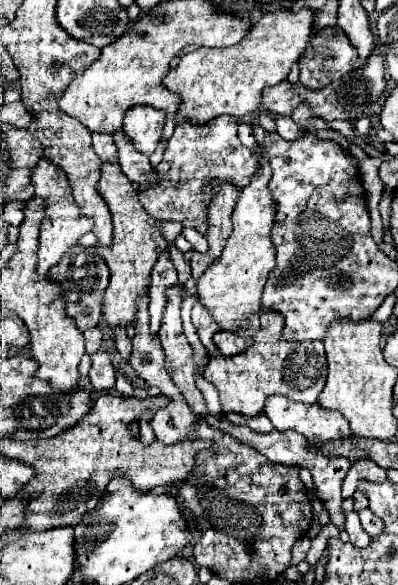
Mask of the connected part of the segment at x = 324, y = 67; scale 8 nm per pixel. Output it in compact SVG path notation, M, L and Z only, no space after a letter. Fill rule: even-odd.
M337 26L321 30L319 34L315 34L311 38L303 56L299 58L299 66L301 66L299 84L303 84L303 88L307 88L307 90L323 90L323 86L331 84L331 80L339 80L339 78L343 78L345 72L351 72L355 60L357 60L357 50L351 46L351 42L343 34L343 30L339 30Z

